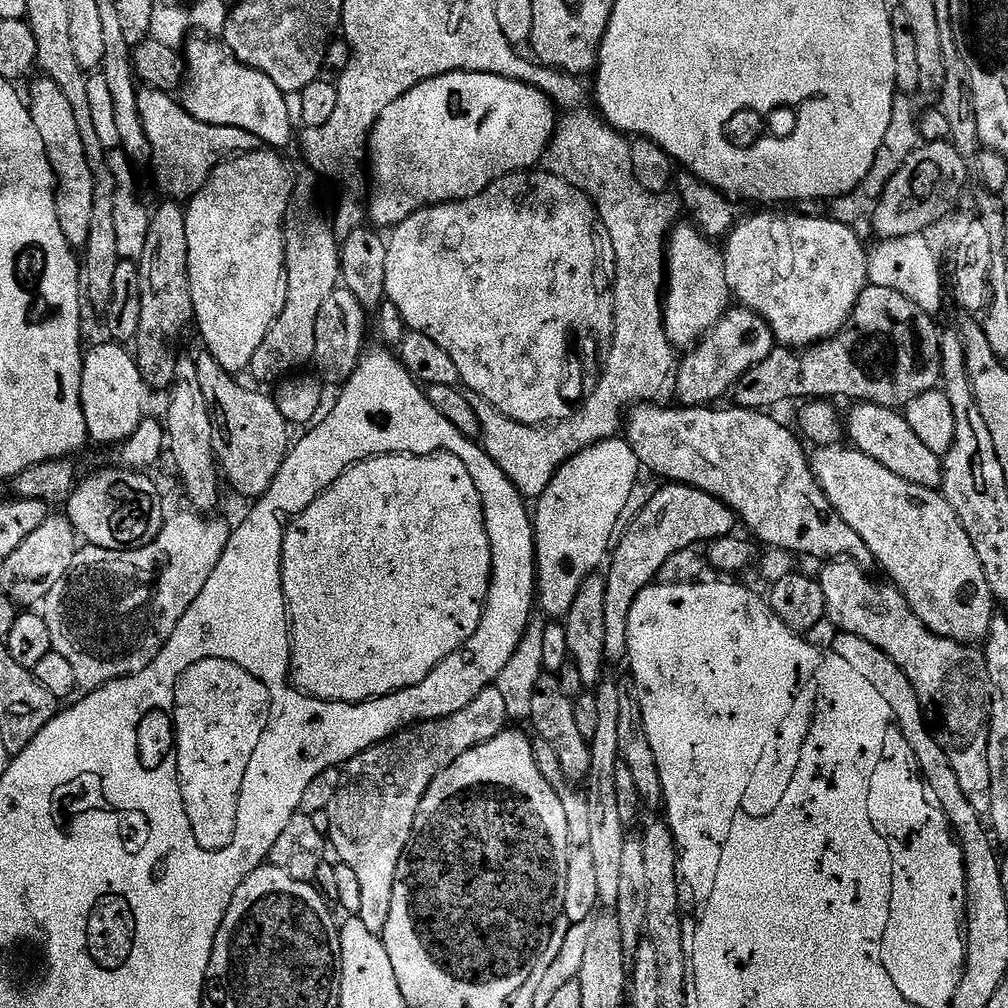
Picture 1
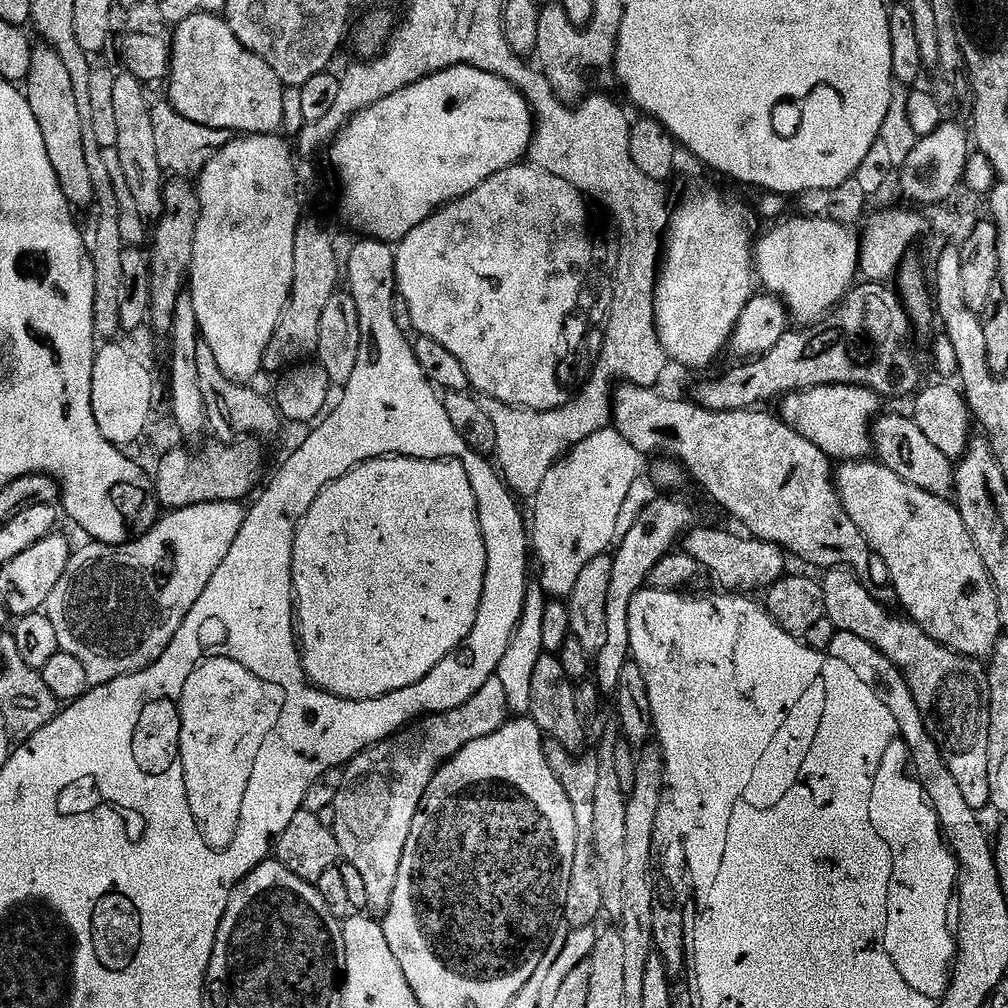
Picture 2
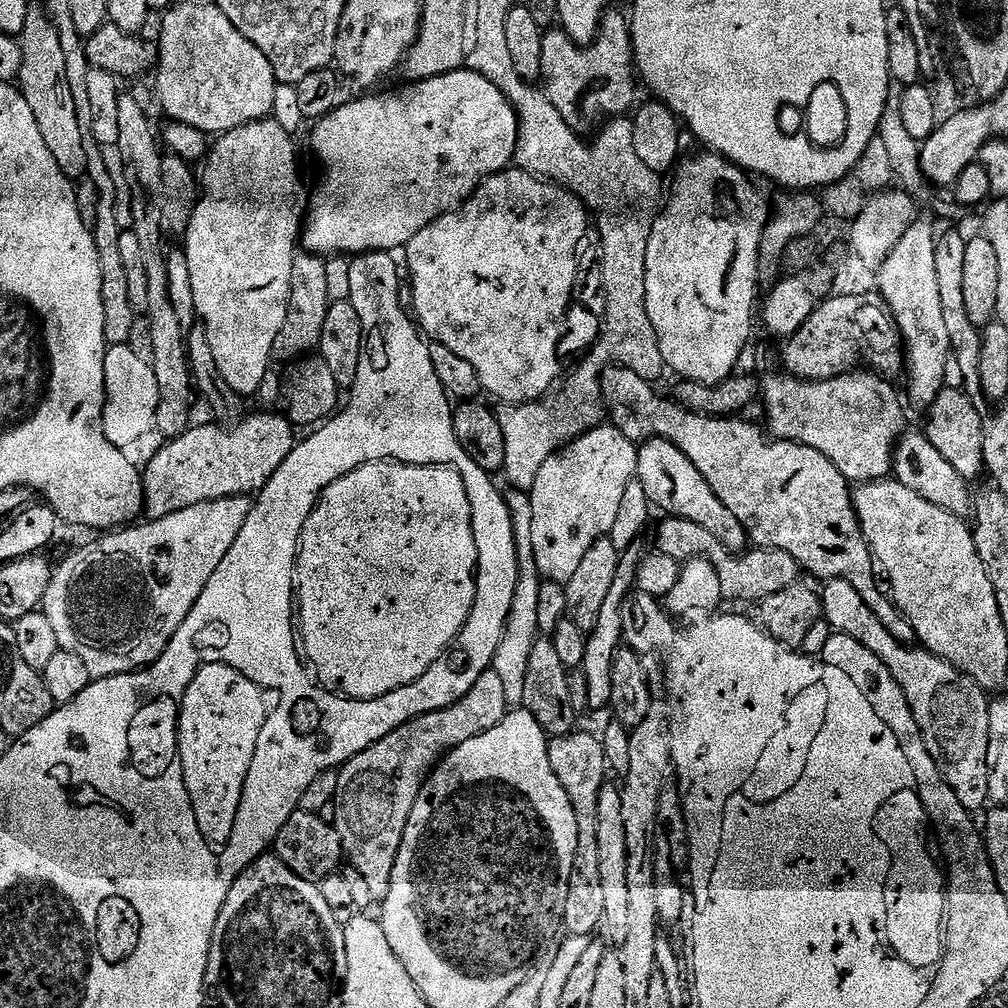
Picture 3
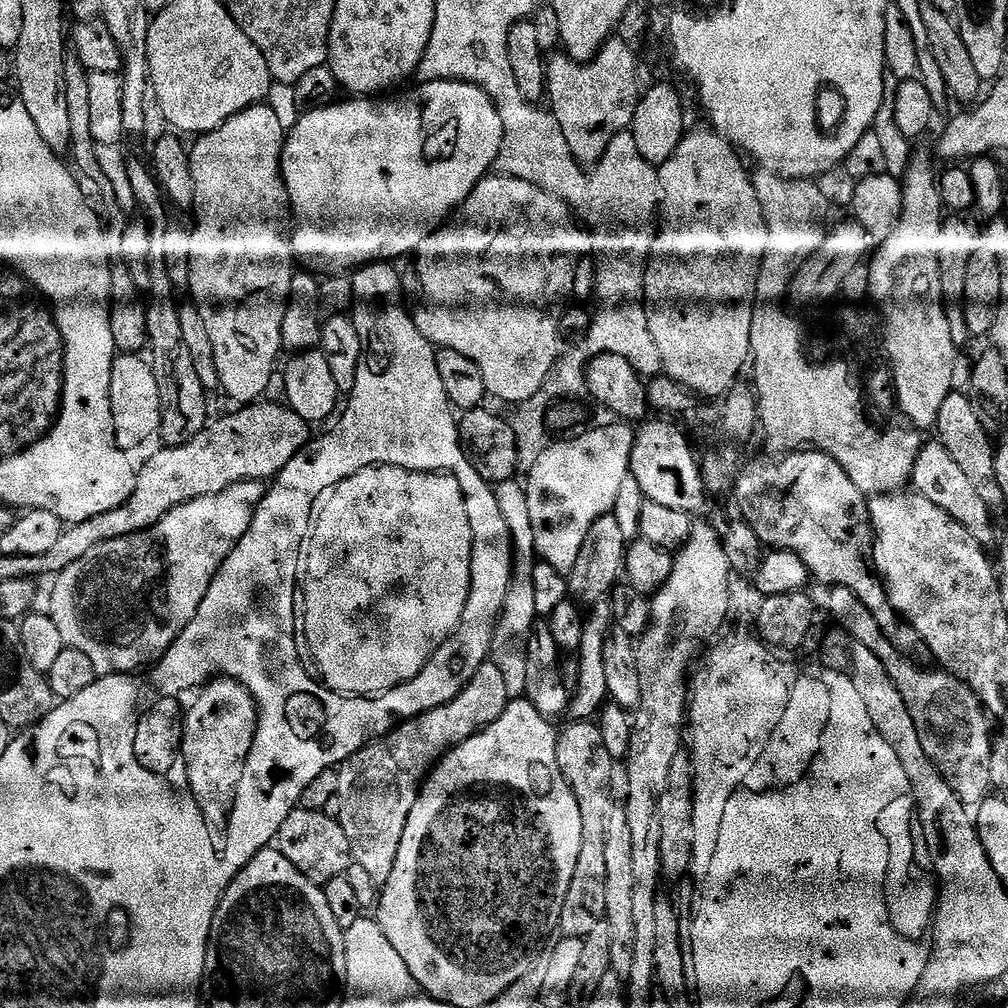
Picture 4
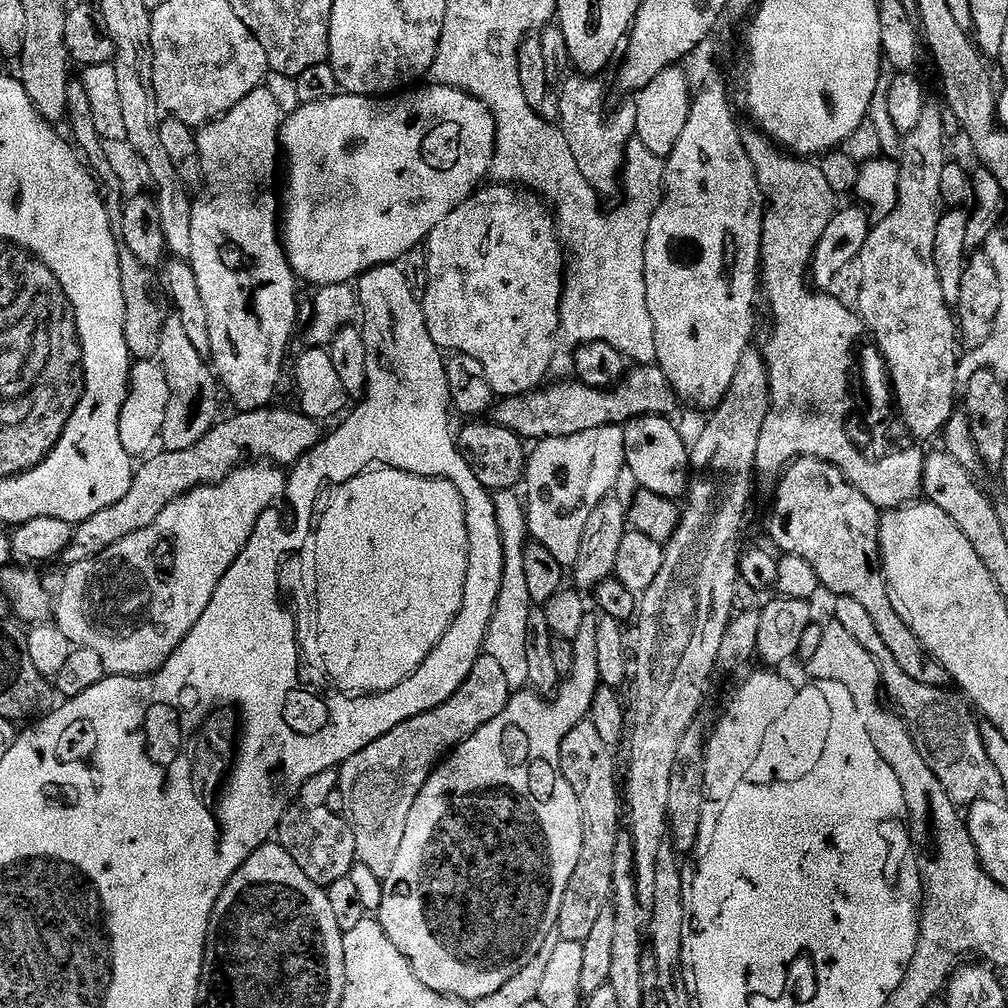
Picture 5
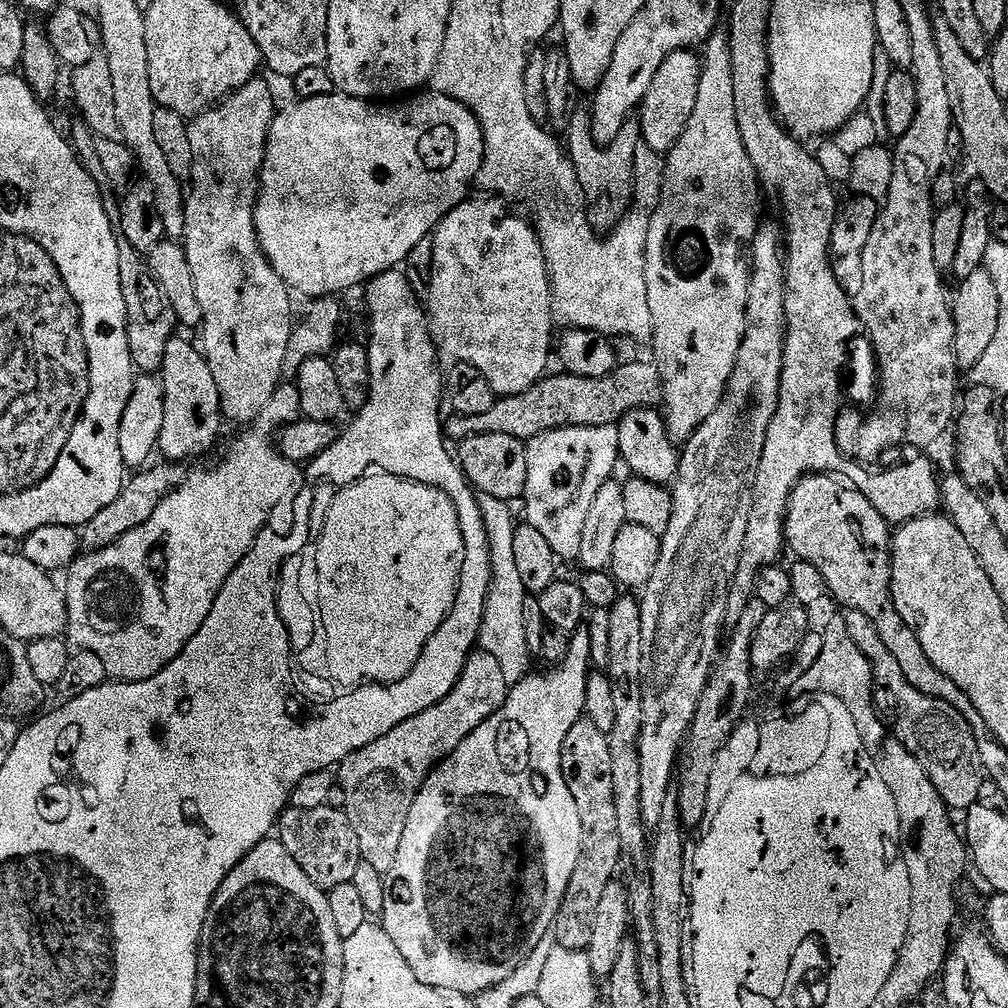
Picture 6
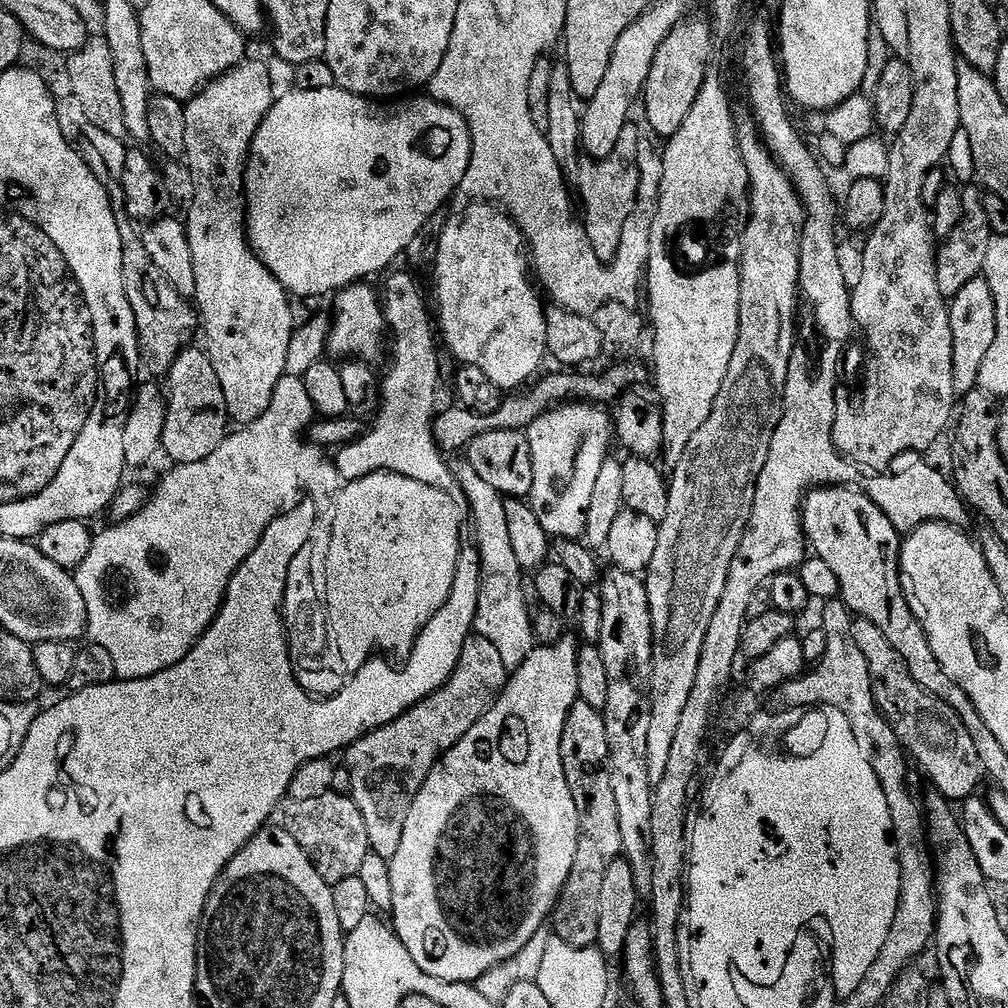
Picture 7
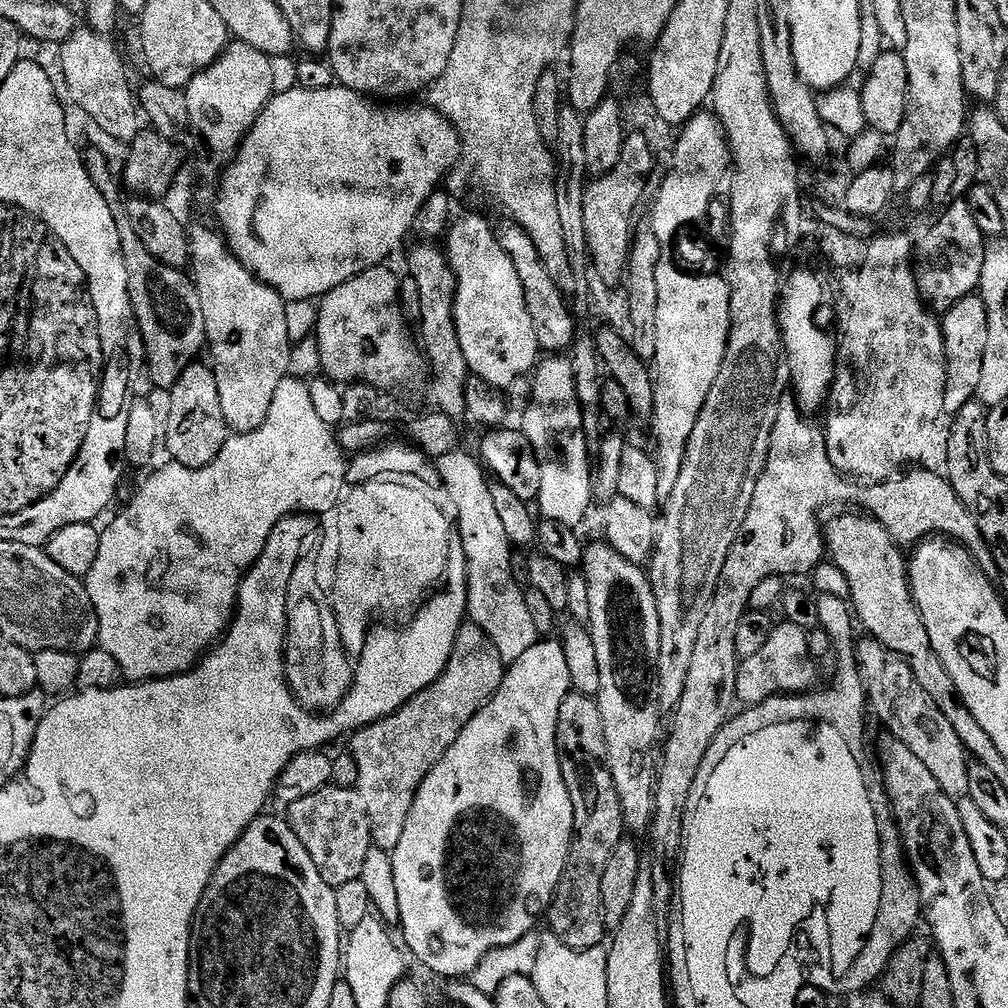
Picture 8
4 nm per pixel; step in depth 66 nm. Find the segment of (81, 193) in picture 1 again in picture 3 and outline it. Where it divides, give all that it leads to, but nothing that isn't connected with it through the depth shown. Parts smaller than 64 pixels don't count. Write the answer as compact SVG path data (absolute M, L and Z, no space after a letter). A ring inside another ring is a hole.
M29 7L26 26L22 26L18 39L22 50L22 70L18 77L20 93L26 98L26 106L30 106L30 111L34 113L34 122L38 122L38 131L50 149L50 154L54 154L54 162L58 162L69 180L79 181L79 176L83 177L87 170L85 147L82 146L82 126L78 126L78 110L74 106L74 94L70 94L70 78L66 74L62 38L47 8Z

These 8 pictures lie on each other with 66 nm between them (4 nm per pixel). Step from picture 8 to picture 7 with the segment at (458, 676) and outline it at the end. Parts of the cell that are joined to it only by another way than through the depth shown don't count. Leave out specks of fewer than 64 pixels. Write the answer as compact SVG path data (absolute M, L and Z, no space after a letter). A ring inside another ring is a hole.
M475 634L469 636L462 646L462 658L456 663L456 669L444 685L432 692L421 704L416 704L409 712L404 712L385 728L369 732L359 741L360 769L352 772L352 792L358 794L360 812L368 827L368 842L375 855L390 858L402 842L404 819L412 805L412 799L420 793L424 780L432 772L432 767L466 735L475 724L487 714L488 709L496 703L508 682L510 669L504 665L502 654L486 638Z

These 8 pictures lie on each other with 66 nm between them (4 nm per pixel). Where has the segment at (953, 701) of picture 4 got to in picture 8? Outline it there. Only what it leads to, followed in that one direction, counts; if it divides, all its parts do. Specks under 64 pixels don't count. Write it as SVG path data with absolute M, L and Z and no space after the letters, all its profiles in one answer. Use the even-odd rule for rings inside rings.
M871 638L861 639L857 643L856 658L867 692L867 703L888 727L885 729L926 765L926 770L930 770L931 776L947 796L967 797L970 786L968 751L962 746L962 738L958 738L954 726L950 726L946 714L938 710L934 698L930 698L930 694L918 686L918 678L914 678L914 670L910 670L907 660Z

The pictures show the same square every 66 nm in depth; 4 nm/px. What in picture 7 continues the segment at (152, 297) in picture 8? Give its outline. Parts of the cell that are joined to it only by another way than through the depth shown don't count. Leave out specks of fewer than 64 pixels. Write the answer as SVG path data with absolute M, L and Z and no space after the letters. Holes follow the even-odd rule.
M99 162L92 164L94 178L103 182L110 197L110 206L114 210L114 222L118 222L118 234L122 234L122 274L130 306L134 310L136 337L140 343L140 359L143 367L148 368L152 376L167 377L168 371L174 366L178 354L193 343L192 335L198 332L198 316L193 305L185 297L180 296L164 275L152 264L152 259L146 254L144 241L137 225L128 216L127 198L117 177L106 170Z

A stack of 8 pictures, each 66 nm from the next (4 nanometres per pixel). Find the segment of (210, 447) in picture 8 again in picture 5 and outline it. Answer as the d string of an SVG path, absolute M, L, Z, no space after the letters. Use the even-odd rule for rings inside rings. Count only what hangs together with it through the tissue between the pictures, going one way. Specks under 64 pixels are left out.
M174 314L165 315L156 356L166 374L166 386L170 388L170 402L166 402L166 422L162 422L159 443L170 452L186 450L186 446L194 446L194 442L217 423L216 411L220 408L220 400L216 397L218 380L209 361L194 350L181 320Z

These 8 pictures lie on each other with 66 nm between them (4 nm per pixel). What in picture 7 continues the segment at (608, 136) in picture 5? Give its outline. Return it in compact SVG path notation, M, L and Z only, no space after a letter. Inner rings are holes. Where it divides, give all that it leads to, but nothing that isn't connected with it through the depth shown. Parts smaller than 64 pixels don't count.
M629 122L618 137L614 146L614 154L605 160L581 159L578 183L584 187L584 197L588 203L588 230L586 234L592 237L594 254L604 264L611 264L615 260L618 250L622 246L620 229L624 225L624 217L628 212L634 214L633 197L636 194L636 175L638 170L638 146L642 143L642 136L635 128L635 123Z

